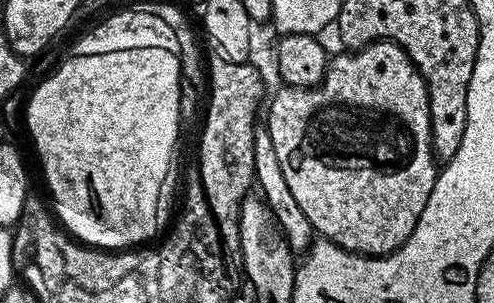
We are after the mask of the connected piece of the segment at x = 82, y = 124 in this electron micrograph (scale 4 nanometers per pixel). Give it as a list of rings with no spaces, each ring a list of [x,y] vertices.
[[[141,43],[135,45],[130,51],[110,51],[110,55],[82,55],[81,57],[72,55],[69,56],[69,61],[64,61],[36,90],[32,93],[32,98],[28,101],[28,133],[32,136],[32,141],[36,144],[36,153],[40,156],[40,165],[44,168],[44,181],[48,184],[48,189],[52,192],[51,204],[54,206],[55,216],[58,218],[59,224],[63,226],[65,230],[77,242],[83,243],[89,247],[95,247],[97,249],[111,249],[113,251],[119,251],[121,249],[127,249],[129,247],[136,247],[139,241],[144,241],[152,232],[156,229],[156,208],[160,205],[160,184],[164,181],[164,176],[168,173],[168,164],[172,161],[172,148],[176,145],[176,136],[180,133],[180,65],[182,61],[179,56],[171,48],[165,47],[163,44],[155,43],[156,45],[147,45],[147,43]]]

